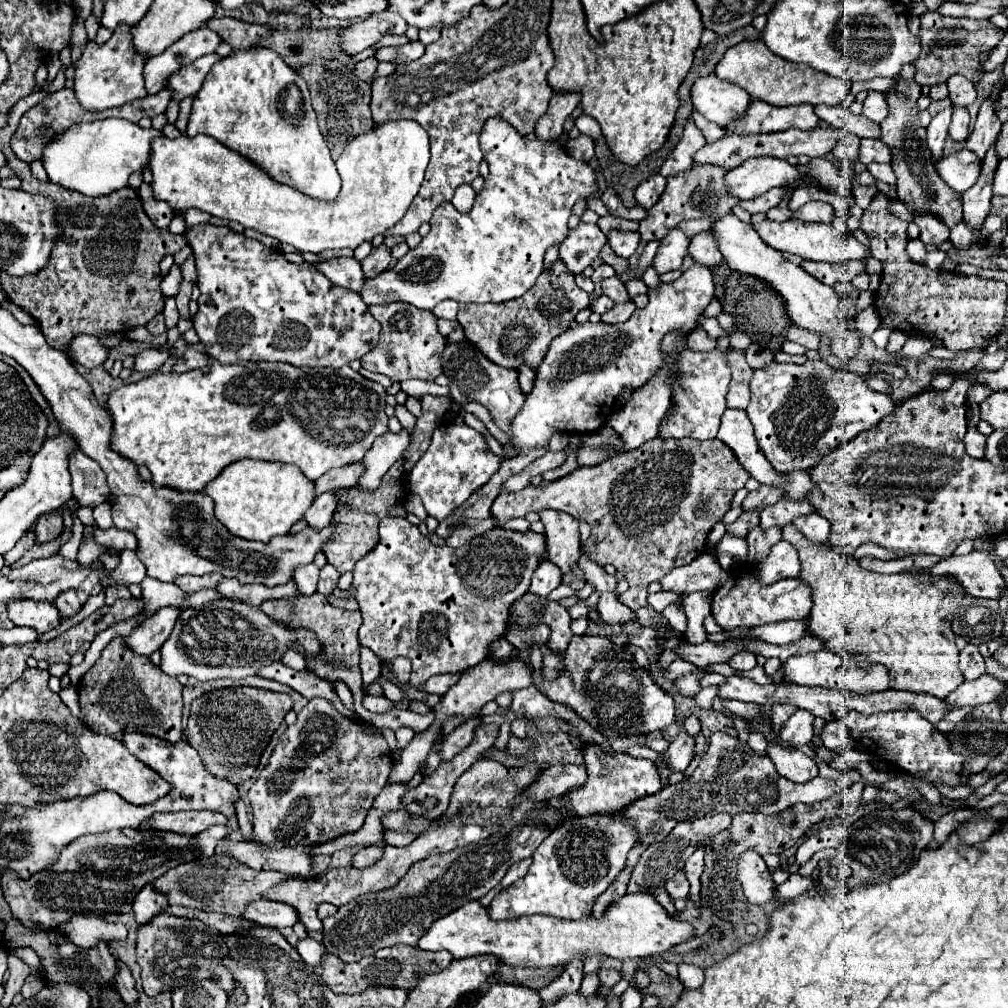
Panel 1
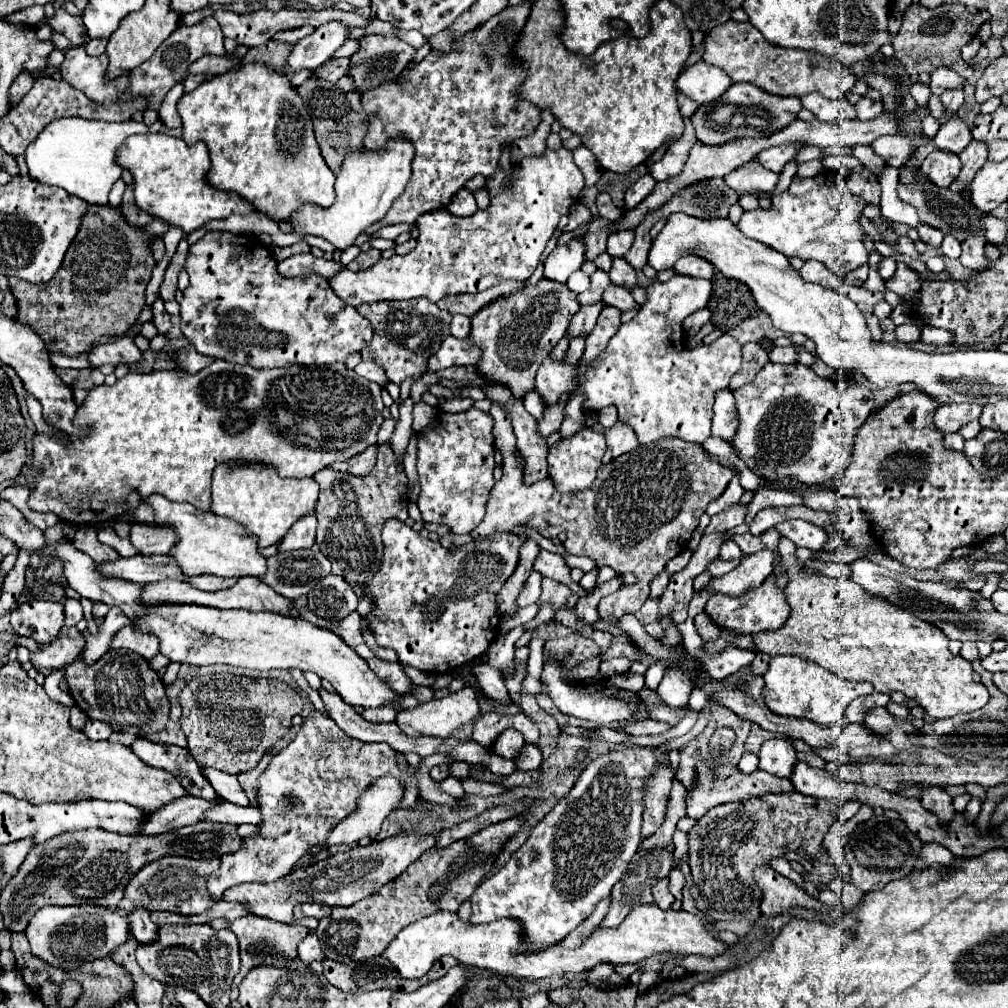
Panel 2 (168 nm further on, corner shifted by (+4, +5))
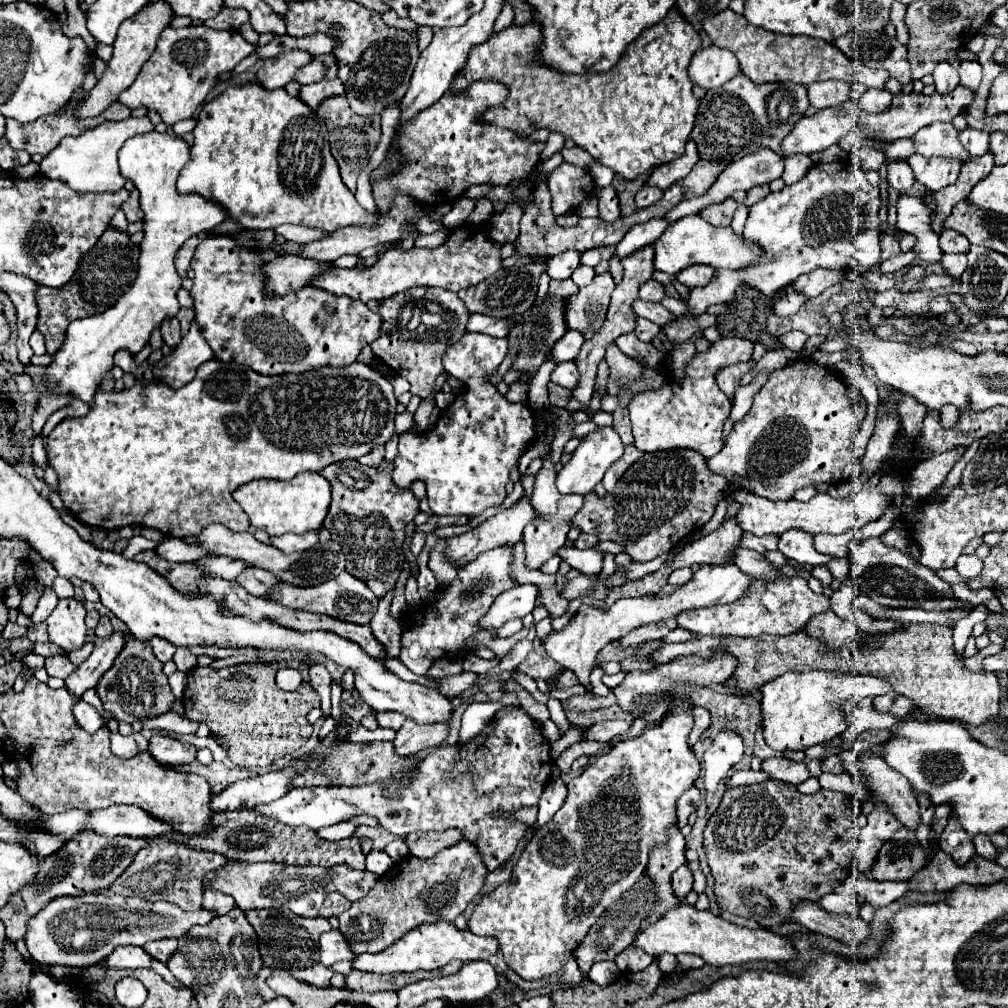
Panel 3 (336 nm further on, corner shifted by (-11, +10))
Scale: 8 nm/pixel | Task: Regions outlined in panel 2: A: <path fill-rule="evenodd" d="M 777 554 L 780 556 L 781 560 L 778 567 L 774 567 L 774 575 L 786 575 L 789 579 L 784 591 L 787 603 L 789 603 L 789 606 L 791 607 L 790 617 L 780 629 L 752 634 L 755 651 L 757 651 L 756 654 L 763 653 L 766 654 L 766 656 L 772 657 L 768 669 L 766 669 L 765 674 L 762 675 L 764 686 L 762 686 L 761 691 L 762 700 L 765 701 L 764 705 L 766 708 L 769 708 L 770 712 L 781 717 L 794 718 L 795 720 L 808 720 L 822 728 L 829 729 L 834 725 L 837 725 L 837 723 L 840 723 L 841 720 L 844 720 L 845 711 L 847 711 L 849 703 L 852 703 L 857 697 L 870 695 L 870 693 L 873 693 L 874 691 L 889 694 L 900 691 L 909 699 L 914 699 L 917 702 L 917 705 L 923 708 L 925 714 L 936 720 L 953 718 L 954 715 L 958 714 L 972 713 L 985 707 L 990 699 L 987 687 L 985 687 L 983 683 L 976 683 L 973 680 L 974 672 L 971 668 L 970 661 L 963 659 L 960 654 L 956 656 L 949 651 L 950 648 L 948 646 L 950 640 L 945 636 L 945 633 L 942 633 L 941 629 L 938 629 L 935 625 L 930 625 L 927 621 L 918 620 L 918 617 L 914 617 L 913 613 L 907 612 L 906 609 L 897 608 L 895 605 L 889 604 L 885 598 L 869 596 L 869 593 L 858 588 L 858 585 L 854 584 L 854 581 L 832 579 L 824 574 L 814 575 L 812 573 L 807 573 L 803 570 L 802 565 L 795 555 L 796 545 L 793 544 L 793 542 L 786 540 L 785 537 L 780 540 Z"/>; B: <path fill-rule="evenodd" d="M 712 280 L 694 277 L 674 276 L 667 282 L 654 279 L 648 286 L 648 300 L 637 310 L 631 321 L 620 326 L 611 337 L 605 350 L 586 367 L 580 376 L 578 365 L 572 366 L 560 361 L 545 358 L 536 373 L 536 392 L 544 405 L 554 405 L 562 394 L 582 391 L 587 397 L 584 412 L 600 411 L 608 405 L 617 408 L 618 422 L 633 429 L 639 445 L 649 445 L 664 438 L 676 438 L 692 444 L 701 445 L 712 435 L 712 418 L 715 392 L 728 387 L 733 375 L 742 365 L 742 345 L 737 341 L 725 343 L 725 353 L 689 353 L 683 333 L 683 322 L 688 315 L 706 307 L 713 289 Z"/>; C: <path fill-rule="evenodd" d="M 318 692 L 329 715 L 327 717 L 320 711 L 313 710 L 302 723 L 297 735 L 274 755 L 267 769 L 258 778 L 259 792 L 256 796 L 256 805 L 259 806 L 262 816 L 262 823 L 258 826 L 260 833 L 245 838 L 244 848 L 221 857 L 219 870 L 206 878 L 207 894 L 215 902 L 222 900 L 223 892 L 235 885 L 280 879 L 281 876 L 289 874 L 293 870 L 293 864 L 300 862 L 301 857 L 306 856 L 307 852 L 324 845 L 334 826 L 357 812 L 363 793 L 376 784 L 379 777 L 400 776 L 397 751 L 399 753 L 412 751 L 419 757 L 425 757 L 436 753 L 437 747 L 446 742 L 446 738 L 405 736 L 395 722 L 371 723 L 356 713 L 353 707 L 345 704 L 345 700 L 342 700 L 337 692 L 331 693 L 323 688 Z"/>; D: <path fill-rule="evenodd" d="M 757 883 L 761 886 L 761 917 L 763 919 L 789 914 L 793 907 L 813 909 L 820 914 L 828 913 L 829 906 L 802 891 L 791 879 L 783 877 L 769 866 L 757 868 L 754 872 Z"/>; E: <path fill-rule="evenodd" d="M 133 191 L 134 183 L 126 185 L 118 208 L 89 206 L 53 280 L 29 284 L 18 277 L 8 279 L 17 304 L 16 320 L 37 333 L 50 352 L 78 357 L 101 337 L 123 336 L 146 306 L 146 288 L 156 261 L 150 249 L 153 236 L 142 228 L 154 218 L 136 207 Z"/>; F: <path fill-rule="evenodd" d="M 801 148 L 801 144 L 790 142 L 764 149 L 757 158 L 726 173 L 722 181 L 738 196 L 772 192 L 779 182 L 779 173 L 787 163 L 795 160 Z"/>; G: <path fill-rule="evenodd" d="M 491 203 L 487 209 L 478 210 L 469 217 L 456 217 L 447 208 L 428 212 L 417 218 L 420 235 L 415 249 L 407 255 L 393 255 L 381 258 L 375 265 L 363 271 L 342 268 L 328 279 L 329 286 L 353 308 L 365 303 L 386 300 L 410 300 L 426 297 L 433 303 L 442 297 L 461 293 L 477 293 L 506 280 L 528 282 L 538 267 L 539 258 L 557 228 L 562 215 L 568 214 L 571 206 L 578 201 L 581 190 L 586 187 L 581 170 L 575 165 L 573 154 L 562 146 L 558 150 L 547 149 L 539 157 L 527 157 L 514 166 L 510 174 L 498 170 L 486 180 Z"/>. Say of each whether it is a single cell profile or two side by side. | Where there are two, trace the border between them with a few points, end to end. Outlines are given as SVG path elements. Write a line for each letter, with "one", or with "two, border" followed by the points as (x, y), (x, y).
A: two, border (772, 658), (778, 654), (787, 654), (811, 660), (848, 680), (868, 681), (875, 690)
B: one
C: two, border (328, 717), (349, 736), (362, 741), (383, 741), (396, 751)
D: one
E: two, border (118, 208), (119, 214), (127, 222), (141, 228)
F: two, border (755, 158), (770, 170), (778, 173)
G: one

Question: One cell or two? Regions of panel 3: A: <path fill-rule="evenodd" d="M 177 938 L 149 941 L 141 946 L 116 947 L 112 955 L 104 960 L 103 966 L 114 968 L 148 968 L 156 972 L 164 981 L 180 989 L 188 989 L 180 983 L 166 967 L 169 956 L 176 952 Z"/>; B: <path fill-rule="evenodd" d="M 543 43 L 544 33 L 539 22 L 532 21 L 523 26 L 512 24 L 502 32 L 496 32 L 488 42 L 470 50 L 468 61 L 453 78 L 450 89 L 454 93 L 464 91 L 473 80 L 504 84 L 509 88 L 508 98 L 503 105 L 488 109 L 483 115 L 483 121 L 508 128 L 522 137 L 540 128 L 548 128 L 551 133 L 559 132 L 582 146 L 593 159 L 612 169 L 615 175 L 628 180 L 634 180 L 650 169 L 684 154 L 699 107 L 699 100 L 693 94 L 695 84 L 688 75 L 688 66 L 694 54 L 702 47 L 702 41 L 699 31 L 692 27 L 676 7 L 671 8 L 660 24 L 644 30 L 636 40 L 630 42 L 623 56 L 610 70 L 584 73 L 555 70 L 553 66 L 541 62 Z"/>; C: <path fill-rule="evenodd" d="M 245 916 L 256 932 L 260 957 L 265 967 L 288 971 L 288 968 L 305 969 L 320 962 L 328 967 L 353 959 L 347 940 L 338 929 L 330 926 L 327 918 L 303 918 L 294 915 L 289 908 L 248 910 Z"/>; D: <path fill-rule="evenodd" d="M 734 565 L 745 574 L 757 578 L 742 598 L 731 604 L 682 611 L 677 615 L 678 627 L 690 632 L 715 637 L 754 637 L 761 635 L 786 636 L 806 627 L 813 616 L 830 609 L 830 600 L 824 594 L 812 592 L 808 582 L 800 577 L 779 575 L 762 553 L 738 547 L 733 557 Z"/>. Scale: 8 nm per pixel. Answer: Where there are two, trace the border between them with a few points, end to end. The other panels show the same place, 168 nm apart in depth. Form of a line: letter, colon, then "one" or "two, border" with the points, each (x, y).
A: two, border (142, 947), (157, 959), (165, 962)
B: one
C: two, border (332, 929), (330, 928), (318, 939), (318, 959), (320, 961)
D: two, border (779, 575), (769, 582), (760, 578), (757, 579)

